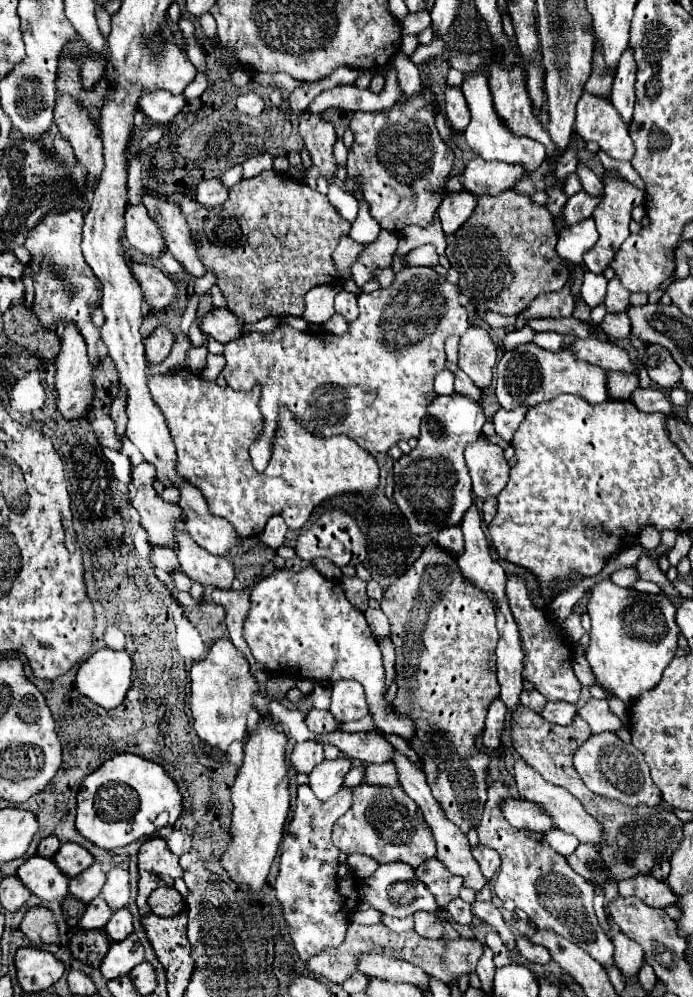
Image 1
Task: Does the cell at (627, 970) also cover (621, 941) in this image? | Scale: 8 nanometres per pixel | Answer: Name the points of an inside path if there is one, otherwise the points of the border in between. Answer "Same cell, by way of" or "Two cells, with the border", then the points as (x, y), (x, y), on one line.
Same cell, by way of (623, 956)

